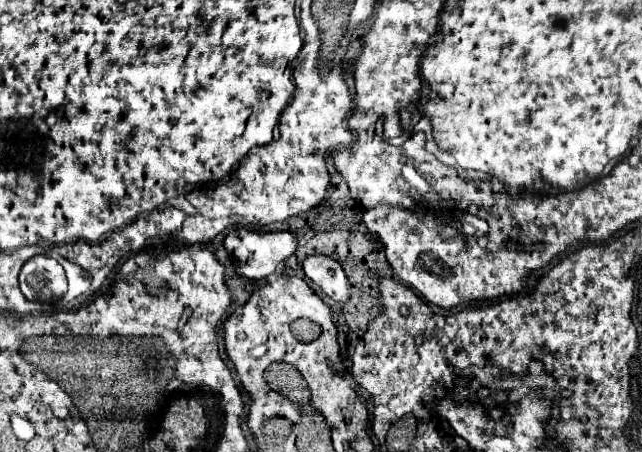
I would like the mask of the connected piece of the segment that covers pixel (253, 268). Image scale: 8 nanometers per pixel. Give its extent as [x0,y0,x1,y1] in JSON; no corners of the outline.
[223,229,297,279]

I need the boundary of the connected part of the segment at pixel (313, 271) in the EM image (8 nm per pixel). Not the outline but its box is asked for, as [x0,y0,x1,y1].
[303,255,349,303]

